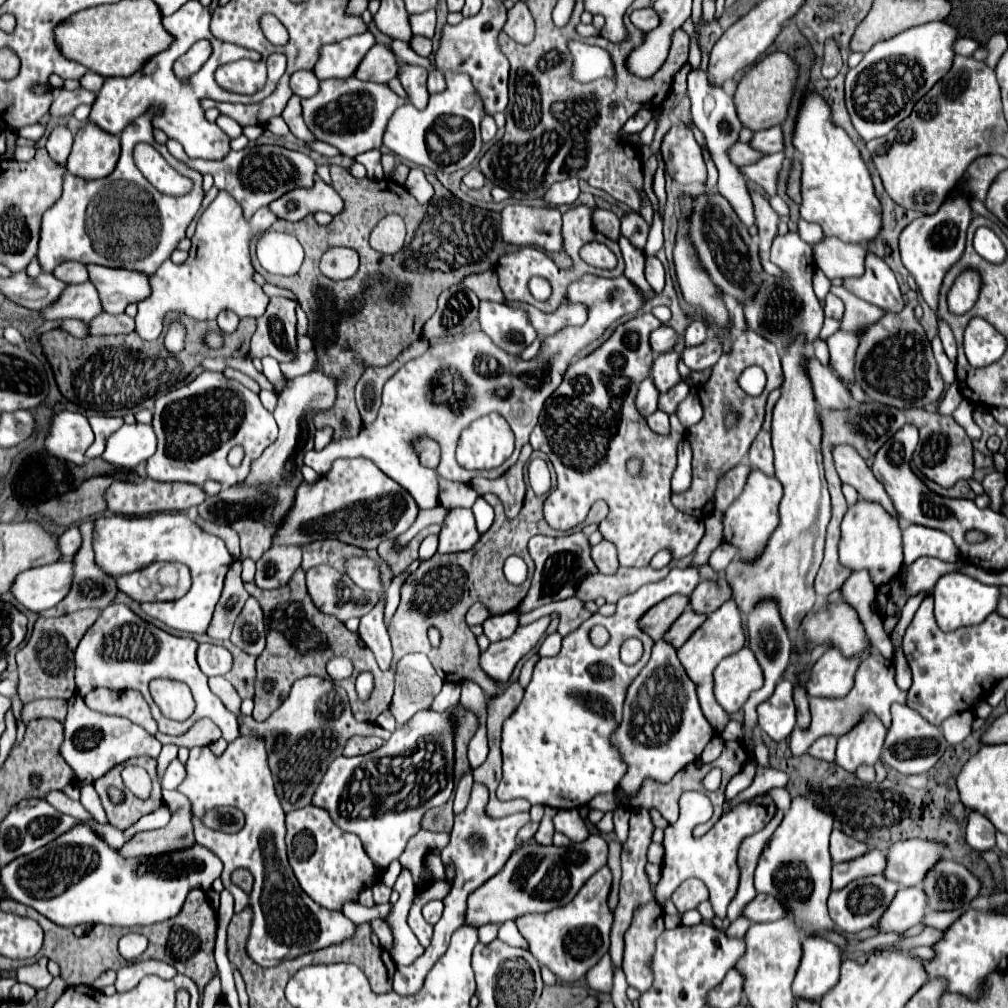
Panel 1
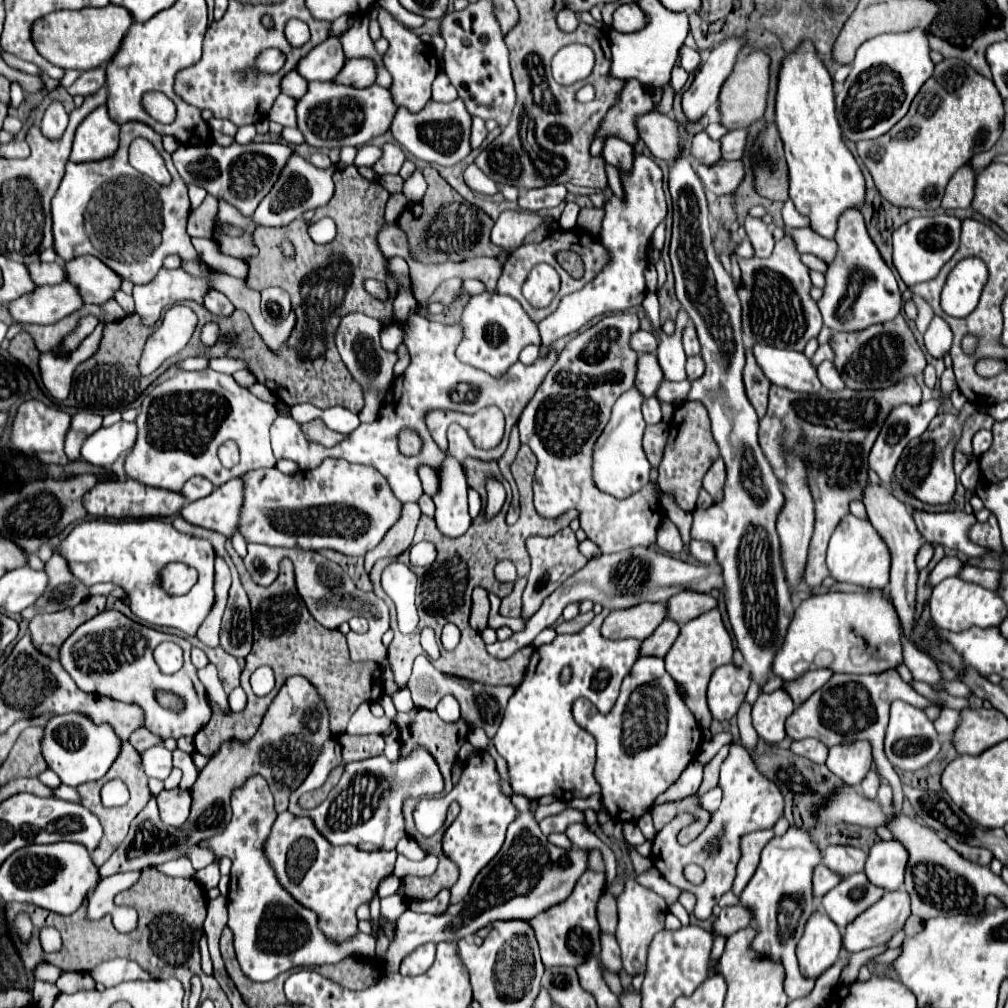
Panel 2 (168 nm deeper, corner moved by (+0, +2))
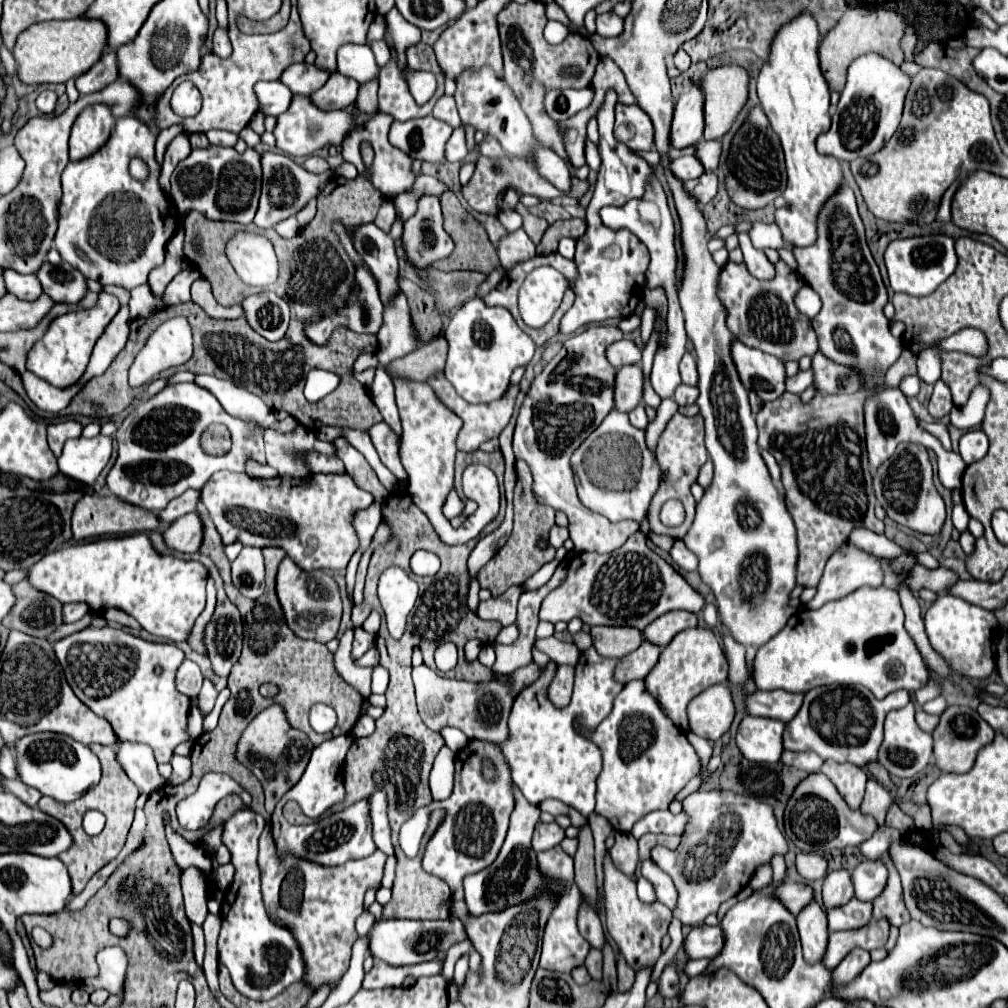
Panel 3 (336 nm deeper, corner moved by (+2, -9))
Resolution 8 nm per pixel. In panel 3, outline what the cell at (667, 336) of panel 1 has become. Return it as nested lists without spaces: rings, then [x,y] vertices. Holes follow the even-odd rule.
[[[620,340],[612,346],[608,346],[608,360],[616,368],[622,368],[626,364],[640,364],[642,362],[642,348],[636,346],[632,340]]]

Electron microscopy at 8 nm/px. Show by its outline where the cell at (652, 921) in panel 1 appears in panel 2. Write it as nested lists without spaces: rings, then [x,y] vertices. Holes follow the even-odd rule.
[[[632,877],[624,881],[624,891],[616,897],[618,903],[618,929],[616,929],[616,941],[622,949],[622,965],[628,973],[636,975],[646,969],[646,953],[648,945],[654,939],[658,931],[664,929],[664,919],[668,913],[666,901],[658,897],[654,891],[638,885]]]

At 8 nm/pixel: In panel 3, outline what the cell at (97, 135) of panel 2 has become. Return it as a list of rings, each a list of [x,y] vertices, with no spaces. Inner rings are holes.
[[[90,106],[86,108],[72,126],[70,136],[70,160],[84,160],[96,154],[108,140],[114,130],[114,116],[108,106]]]

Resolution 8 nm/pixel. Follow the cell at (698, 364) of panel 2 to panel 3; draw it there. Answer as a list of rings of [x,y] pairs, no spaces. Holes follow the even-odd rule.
[[[680,384],[676,388],[676,402],[678,406],[686,406],[686,404],[694,404],[696,402],[696,396],[698,396],[698,388],[696,386],[688,386],[688,384]]]

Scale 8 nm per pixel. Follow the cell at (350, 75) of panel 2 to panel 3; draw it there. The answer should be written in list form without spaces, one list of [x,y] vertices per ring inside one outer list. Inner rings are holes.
[[[334,72],[328,78],[328,82],[320,90],[316,90],[310,98],[318,108],[348,108],[356,102],[358,90],[360,82]]]

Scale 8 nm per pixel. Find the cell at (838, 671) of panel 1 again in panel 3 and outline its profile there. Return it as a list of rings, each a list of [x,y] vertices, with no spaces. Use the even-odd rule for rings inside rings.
[[[756,690],[746,696],[746,712],[790,722],[800,710],[802,702],[804,702],[802,692],[796,694],[796,692],[784,692],[784,690],[772,690],[772,692]]]

